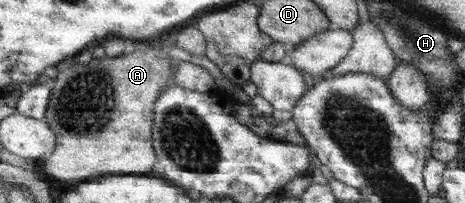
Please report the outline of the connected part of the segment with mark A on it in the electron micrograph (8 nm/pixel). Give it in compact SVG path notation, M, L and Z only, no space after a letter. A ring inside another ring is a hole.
M149 44L142 45L140 49L137 49L131 54L123 54L123 56L117 56L117 58L111 58L111 56L105 54L104 58L91 59L87 64L81 64L81 62L74 63L71 67L63 70L58 74L56 84L52 89L52 95L50 100L50 109L47 111L46 121L50 123L52 130L57 134L59 138L59 146L55 149L52 156L42 160L44 170L51 179L57 179L63 182L69 182L69 185L77 184L77 182L83 182L83 180L89 180L89 178L99 178L103 174L149 174L153 172L155 164L157 164L157 156L155 156L155 150L153 150L153 118L155 118L155 106L157 100L161 96L161 92L165 90L169 84L174 84L174 60L165 58L157 58L157 49L152 48Z

